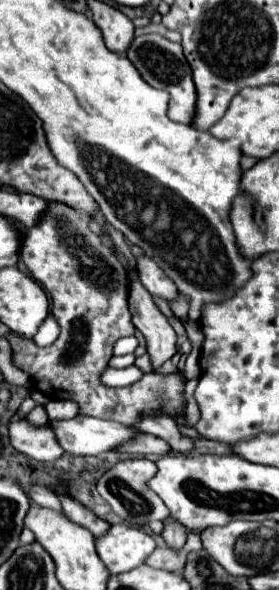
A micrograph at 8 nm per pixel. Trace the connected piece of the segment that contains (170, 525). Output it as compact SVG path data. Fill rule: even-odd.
M168 517L168 519L164 519L164 533L162 533L162 537L164 537L164 541L166 541L166 545L170 549L178 551L186 543L186 529L180 523L176 523L174 517Z

